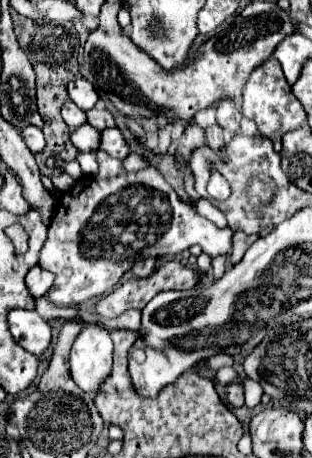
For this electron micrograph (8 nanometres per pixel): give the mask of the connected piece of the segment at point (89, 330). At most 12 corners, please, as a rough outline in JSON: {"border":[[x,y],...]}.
{"border":[[81,322],[71,376],[95,394],[111,372],[107,328]]}

